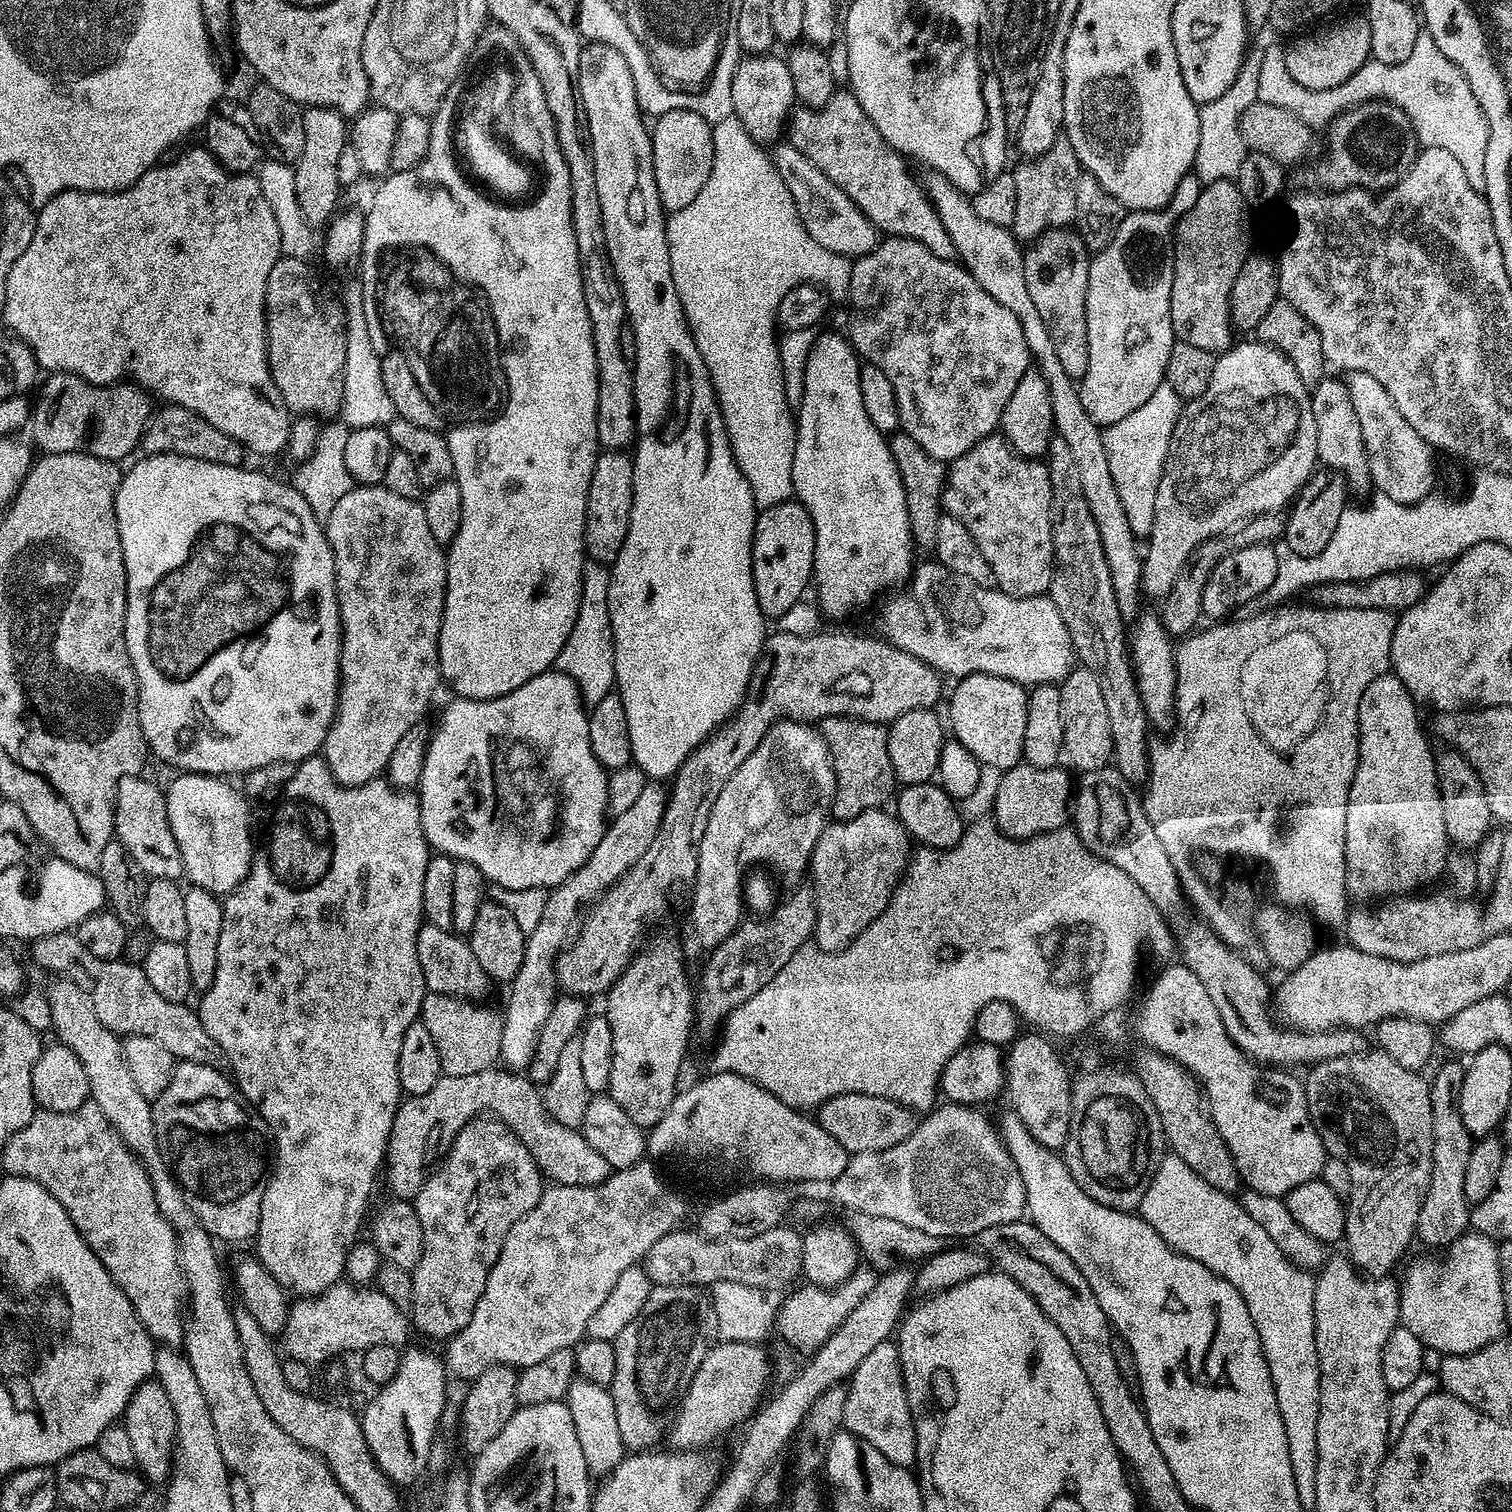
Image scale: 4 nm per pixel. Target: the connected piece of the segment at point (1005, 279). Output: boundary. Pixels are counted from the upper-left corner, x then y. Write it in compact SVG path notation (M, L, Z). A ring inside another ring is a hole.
M931 170L925 171L925 176L922 176L922 183L924 186L924 193L928 196L928 201L936 207L936 213L938 218L942 222L942 226L946 226L946 234L950 234L950 242L954 242L954 250L957 257L962 261L965 268L967 268L969 274L974 277L978 282L978 286L982 286L982 290L986 290L986 294L990 294L990 298L994 298L994 302L1002 302L1002 306L1006 306L1006 310L1010 310L1010 314L1014 314L1014 318L1018 318L1018 322L1022 322L1022 334L1026 337L1026 346L1028 347L1029 357L1034 361L1035 371L1042 374L1042 378L1046 378L1046 386L1050 390L1050 404L1052 406L1052 413L1054 414L1054 432L1055 435L1061 436L1062 439L1070 446L1073 457L1078 465L1078 475L1082 478L1082 491L1086 494L1086 502L1090 502L1090 514L1094 514L1094 522L1098 522L1098 534L1102 538L1102 546L1106 550L1106 562L1110 566L1110 578L1114 582L1114 594L1116 595L1116 601L1120 607L1121 612L1125 614L1131 614L1136 607L1139 606L1140 600L1142 601L1142 589L1140 586L1140 574L1142 571L1142 548L1138 543L1138 537L1134 529L1130 526L1130 518L1126 514L1126 510L1122 506L1122 498L1118 498L1118 490L1114 486L1114 478L1110 474L1110 462L1106 458L1106 446L1104 445L1104 434L1101 425L1094 422L1094 418L1090 418L1090 414L1086 414L1086 406L1082 406L1082 398L1080 397L1080 390L1077 381L1070 378L1070 374L1066 374L1065 368L1062 366L1062 362L1058 359L1058 350L1054 350L1054 338L1050 338L1050 330L1046 330L1046 322L1042 322L1042 317L1038 314L1038 309L1034 306L1034 301L1030 299L1030 290L1026 290L1026 274L1024 273L1024 252L1021 245L1018 243L1015 236L1012 235L1009 229L1002 226L994 226L994 222L985 222L983 218L978 218L978 214L974 214L974 206L971 199L965 193L961 192L958 186L954 186L954 182L950 182L950 178L946 178L941 172L933 172Z

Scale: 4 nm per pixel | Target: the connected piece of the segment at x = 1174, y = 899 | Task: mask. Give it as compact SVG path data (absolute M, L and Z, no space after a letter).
M1114 766L1085 772L1079 779L1070 805L1070 824L1076 837L1098 858L1118 866L1118 870L1126 870L1126 874L1130 874L1130 878L1142 886L1146 898L1156 904L1156 909L1164 915L1165 920L1174 925L1179 959L1190 970L1194 970L1194 974L1198 974L1202 986L1206 986L1206 994L1210 994L1210 999L1218 1009L1228 1036L1243 1050L1245 1056L1270 1066L1311 1066L1319 1064L1321 1060L1365 1051L1365 1033L1354 1028L1298 1032L1277 1023L1270 1011L1270 988L1268 992L1263 974L1256 972L1254 965L1247 964L1240 957L1241 953L1220 939L1207 923L1204 925L1196 920L1184 920L1186 893L1180 875L1176 873L1166 846L1162 846L1158 834L1154 834L1154 826L1144 812L1141 797L1133 784L1122 778Z

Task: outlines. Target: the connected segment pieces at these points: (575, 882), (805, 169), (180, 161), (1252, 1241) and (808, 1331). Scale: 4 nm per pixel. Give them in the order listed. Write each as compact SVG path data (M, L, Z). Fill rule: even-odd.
M645 783L639 798L622 814L611 817L610 823L604 829L602 842L594 846L594 854L590 854L587 862L574 874L570 874L570 878L551 889L546 902L539 905L532 930L527 933L524 942L524 961L518 974L510 981L509 988L512 989L508 992L508 1005L502 1008L504 1029L500 1060L503 1067L523 1073L530 1066L542 1026L558 999L554 971L556 958L579 936L585 909L597 903L609 888L613 888L632 869L634 862L638 862L638 858L646 854L650 842L654 842L669 798L669 793L660 788L663 787L659 783Z
M780 142L771 149L772 163L778 174L782 174L782 182L786 182L786 190L790 190L790 198L794 198L794 206L798 206L798 218L802 218L802 226L818 242L818 246L826 246L826 250L834 250L834 254L842 254L849 258L865 256L878 243L878 229L868 220L856 203L842 191L804 152L798 151L787 142Z
M207 147L192 148L189 152L181 154L177 160L172 160L169 164L165 162L157 163L156 167L150 169L146 174L142 174L142 178L138 178L138 182L134 182L130 187L123 188L120 192L79 192L78 190L70 190L69 192L60 192L54 198L50 198L45 204L39 205L38 211L35 213L36 229L34 230L34 238L30 238L30 246L26 246L26 250L22 254L22 258L18 258L18 262L12 264L12 269L8 275L6 282L6 302L2 305L4 312L4 320L9 324L11 331L20 339L27 342L32 347L32 352L36 355L37 365L41 369L48 368L49 373L69 372L81 378L87 384L119 384L121 382L131 382L144 389L145 392L153 397L161 396L164 402L169 405L185 408L194 414L198 414L202 418L206 418L206 422L210 422L210 426L218 426L218 430L222 430L226 434L230 434L230 438L234 438L243 444L249 453L257 452L260 456L272 456L275 452L283 453L288 447L288 435L292 429L292 420L282 394L278 394L278 386L274 386L274 378L270 374L270 366L268 365L268 339L266 338L266 322L264 321L264 299L266 298L266 278L270 278L270 270L274 270L274 262L278 262L282 255L280 251L280 231L278 230L278 218L274 218L274 210L270 210L270 202L266 202L266 198L262 194L262 186L259 179L252 174L237 174L221 168L220 164L213 153L209 152Z
M1165 1155L1164 1161L1158 1166L1158 1170L1142 1198L1138 1214L1147 1224L1154 1226L1157 1234L1174 1251L1182 1253L1183 1256L1194 1258L1194 1262L1202 1262L1202 1266L1206 1266L1210 1270L1214 1270L1214 1274L1226 1278L1226 1282L1230 1282L1230 1286L1234 1286L1234 1290L1238 1290L1238 1294L1242 1294L1242 1298L1250 1310L1250 1318L1254 1318L1254 1330L1258 1330L1258 1338L1262 1342L1266 1366L1270 1370L1270 1378L1274 1382L1274 1394L1278 1398L1278 1410L1282 1414L1282 1426L1286 1426L1286 1446L1290 1446L1290 1470L1294 1470L1294 1486L1298 1486L1298 1498L1304 1504L1305 1509L1310 1510L1316 1504L1316 1499L1314 1498L1314 1474L1316 1473L1316 1463L1318 1462L1318 1418L1320 1417L1320 1371L1318 1370L1318 1354L1316 1353L1316 1343L1314 1342L1314 1290L1316 1289L1316 1281L1313 1273L1297 1268L1288 1259L1286 1254L1282 1254L1282 1250L1278 1250L1276 1240L1270 1238L1270 1234L1266 1234L1266 1230L1262 1230L1262 1226L1258 1226L1258 1222L1254 1222L1254 1218L1250 1218L1250 1214L1246 1214L1243 1203L1239 1199L1233 1198L1229 1193L1219 1192L1217 1188L1210 1186L1202 1178L1198 1178L1198 1174L1194 1174L1194 1170L1190 1170L1190 1166L1186 1166L1186 1162L1182 1162L1182 1158L1177 1156Z
M860 1266L850 1274L850 1278L846 1278L846 1282L836 1288L819 1288L817 1284L805 1283L804 1288L797 1292L789 1291L789 1296L783 1297L780 1313L776 1315L775 1335L780 1335L790 1347L797 1348L800 1352L817 1352L826 1338L830 1338L830 1334L834 1334L834 1330L838 1330L842 1322L846 1322L846 1314L850 1314L850 1310L854 1310L854 1306L858 1306L858 1302L862 1302L862 1298L866 1298L870 1290L874 1290L877 1279L876 1269Z

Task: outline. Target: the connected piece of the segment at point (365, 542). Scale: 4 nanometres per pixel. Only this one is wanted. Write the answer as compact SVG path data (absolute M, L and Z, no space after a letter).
M378 484L353 486L349 492L338 498L334 510L330 510L330 518L323 525L324 535L328 538L328 545L334 554L334 574L336 575L336 601L340 611L340 693L336 699L336 717L332 720L330 730L324 739L322 758L328 764L330 774L340 784L347 788L369 784L377 779L387 769L390 754L394 754L398 741L406 730L425 718L424 711L436 692L436 687L442 684L440 675L440 627L444 621L444 599L446 598L446 578L448 577L448 561L445 549L436 541L434 534L430 534L430 525L426 523L424 506L420 500L402 498L394 494L394 490Z

